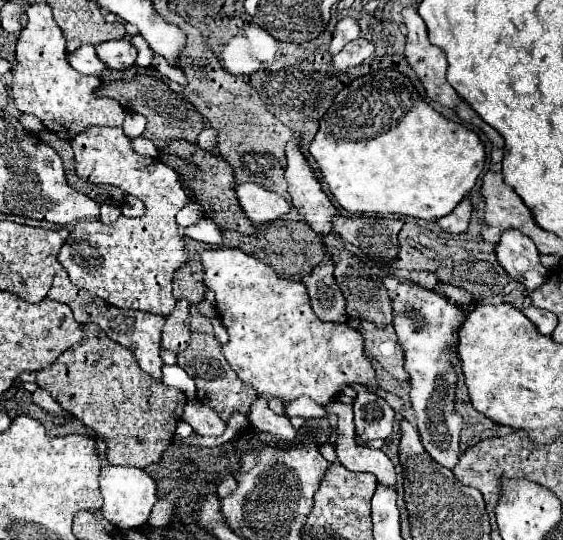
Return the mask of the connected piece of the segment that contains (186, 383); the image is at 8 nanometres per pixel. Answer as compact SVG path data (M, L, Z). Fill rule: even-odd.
M164 366L162 374L164 374L162 382L166 386L182 390L188 400L196 400L196 384L194 384L194 380L180 366Z

